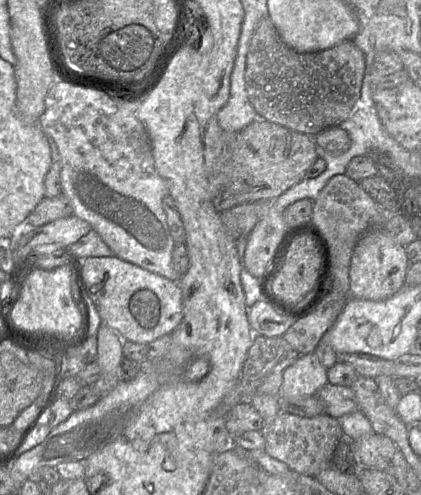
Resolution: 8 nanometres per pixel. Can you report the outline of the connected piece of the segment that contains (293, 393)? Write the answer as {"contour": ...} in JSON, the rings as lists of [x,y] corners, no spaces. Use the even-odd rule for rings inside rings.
{"contour":[[[306,353],[283,372],[279,398],[309,397],[328,383],[327,369],[320,363],[317,356]]]}

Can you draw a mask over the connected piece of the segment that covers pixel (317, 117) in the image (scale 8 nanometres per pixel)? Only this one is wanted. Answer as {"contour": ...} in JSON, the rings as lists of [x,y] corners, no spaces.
{"contour":[[[266,15],[258,23],[249,43],[246,90],[259,119],[315,136],[349,117],[361,95],[365,69],[365,55],[352,40],[321,51],[297,52],[284,43]]]}

